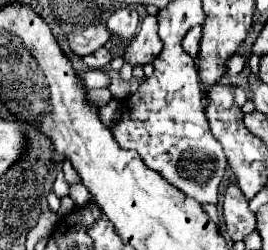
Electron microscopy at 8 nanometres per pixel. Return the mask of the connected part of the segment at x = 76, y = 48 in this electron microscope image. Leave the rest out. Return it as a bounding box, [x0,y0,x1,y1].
[68,25,110,57]

